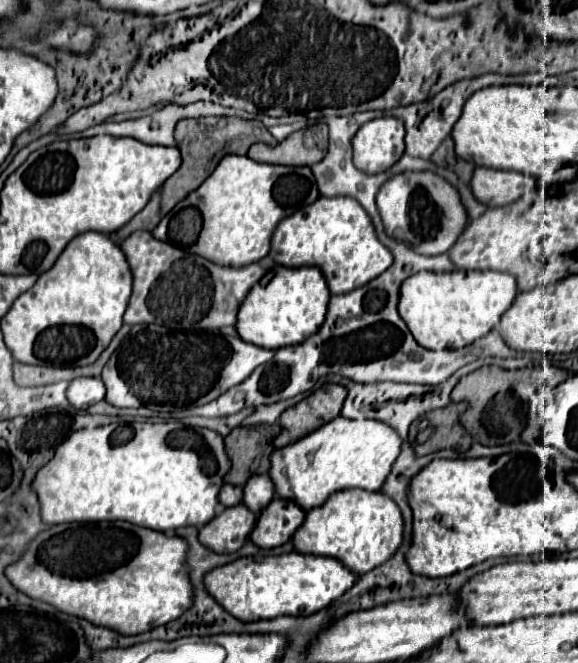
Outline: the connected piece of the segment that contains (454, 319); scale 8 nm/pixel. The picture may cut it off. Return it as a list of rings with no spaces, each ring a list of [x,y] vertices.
[[[418,272],[400,286],[398,314],[420,346],[428,350],[456,350],[488,334],[510,308],[516,294],[516,278],[508,272]]]

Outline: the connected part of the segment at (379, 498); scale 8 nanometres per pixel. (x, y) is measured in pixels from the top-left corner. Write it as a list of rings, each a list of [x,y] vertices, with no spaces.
[[[360,488],[338,490],[322,506],[308,510],[306,522],[298,528],[292,540],[298,552],[336,558],[358,576],[384,564],[402,544],[402,516],[398,506],[380,492]]]

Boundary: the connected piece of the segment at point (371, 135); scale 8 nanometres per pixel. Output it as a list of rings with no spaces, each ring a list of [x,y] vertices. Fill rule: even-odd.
[[[376,118],[360,126],[352,138],[354,166],[364,174],[378,174],[394,166],[404,154],[404,124],[396,118]]]

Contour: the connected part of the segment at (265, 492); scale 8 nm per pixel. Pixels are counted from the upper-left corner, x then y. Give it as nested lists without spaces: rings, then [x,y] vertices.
[[[250,476],[242,490],[244,490],[242,504],[254,514],[258,514],[274,498],[274,484],[270,482],[268,476]]]

